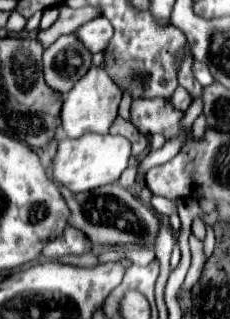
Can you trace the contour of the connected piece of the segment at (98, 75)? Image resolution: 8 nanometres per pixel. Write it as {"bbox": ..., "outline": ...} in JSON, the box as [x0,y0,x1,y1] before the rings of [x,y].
{"bbox":[61,66,121,138],"outline":[[[91,66],[89,72],[73,86],[73,90],[67,94],[61,110],[61,122],[65,136],[79,138],[87,132],[95,134],[107,134],[113,120],[117,118],[117,108],[121,102],[121,90],[117,84],[113,84],[113,78],[103,70],[103,66]]]}

